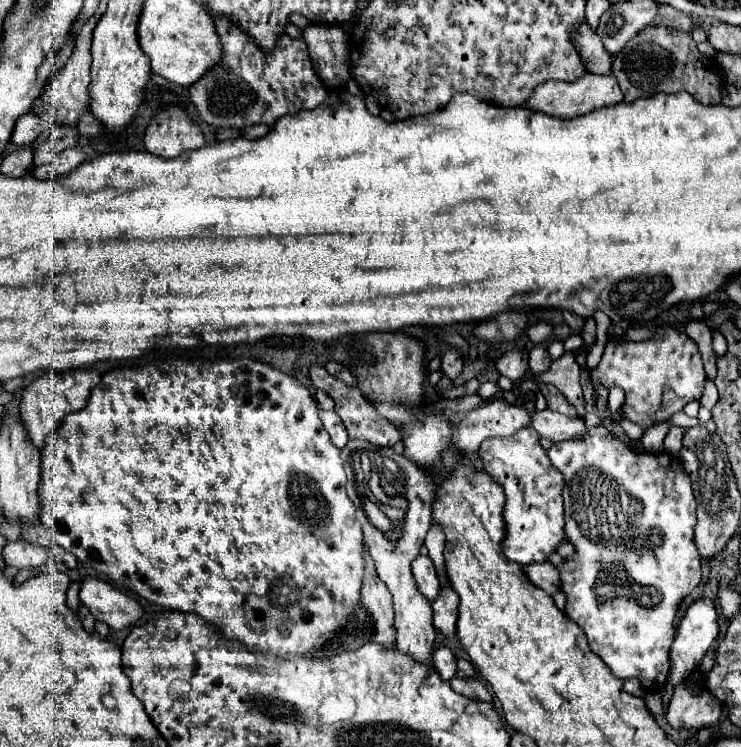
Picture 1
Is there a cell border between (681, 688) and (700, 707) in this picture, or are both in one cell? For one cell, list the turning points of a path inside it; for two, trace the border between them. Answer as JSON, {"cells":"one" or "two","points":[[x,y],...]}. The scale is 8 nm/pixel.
{"cells":"one","points":[[690,700]]}

